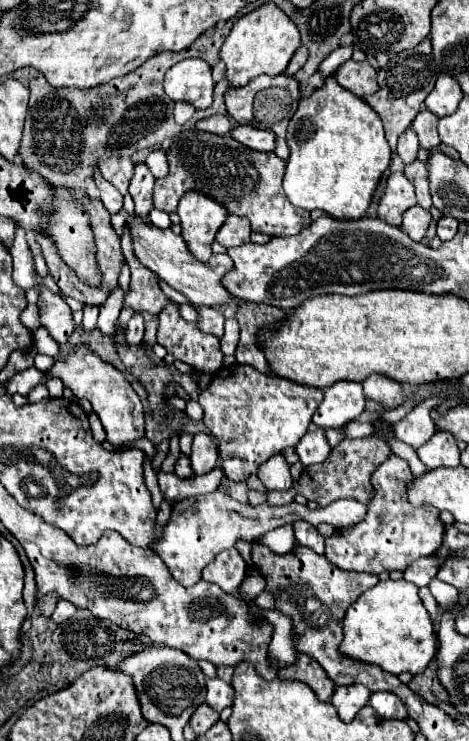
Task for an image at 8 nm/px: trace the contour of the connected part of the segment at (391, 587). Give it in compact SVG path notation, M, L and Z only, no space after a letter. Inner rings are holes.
M379 580L373 588L365 590L345 612L343 618L343 640L339 644L339 652L351 660L359 660L365 664L375 664L383 668L386 672L399 675L401 672L411 672L411 674L421 674L427 664L433 660L437 644L433 640L433 630L431 630L431 618L417 594L417 586L407 582L407 580Z

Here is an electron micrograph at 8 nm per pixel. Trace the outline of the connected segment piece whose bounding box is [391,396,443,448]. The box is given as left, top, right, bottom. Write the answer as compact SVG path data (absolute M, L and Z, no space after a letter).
M441 396L429 398L429 400L421 402L417 408L413 408L403 420L395 422L391 426L391 432L395 434L395 438L413 448L419 448L421 444L425 444L435 434L435 424L431 422L429 408L439 406L441 402L443 402Z

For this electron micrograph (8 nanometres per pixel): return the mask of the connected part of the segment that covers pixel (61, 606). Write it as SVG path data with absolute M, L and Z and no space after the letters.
M59 600L57 602L57 608L55 608L55 612L53 612L53 622L57 622L57 624L61 624L61 622L65 622L65 620L69 620L73 614L75 614L75 604L71 604L71 602L67 602L67 600Z

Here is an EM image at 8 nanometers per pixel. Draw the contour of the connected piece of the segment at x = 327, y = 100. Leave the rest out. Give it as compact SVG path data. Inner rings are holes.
M333 76L313 96L301 98L287 128L291 156L283 188L287 198L305 210L323 210L335 220L359 220L365 216L373 192L389 168L391 148L387 146L379 114L361 98L343 90Z

